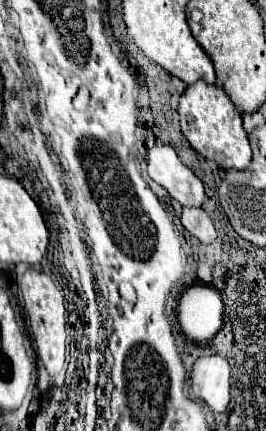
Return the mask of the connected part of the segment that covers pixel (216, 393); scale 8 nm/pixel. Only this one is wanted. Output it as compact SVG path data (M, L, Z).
M219 355L199 357L191 371L191 393L205 401L211 411L225 411L227 409L227 395L229 395L229 375L231 367L227 359Z

